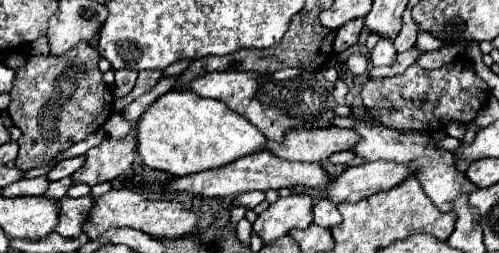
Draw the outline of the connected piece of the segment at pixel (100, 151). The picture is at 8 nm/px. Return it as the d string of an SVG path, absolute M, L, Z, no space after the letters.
M136 128L124 140L114 140L110 136L92 150L88 150L88 160L72 178L74 184L102 184L118 178L126 170L130 170L136 154Z

